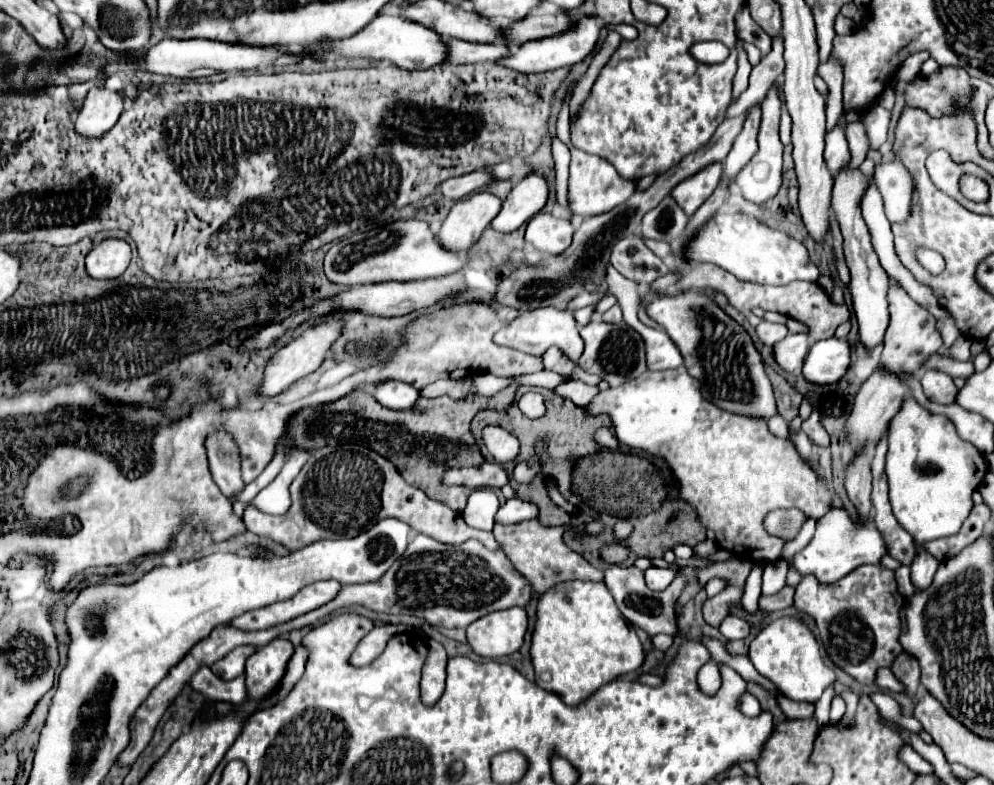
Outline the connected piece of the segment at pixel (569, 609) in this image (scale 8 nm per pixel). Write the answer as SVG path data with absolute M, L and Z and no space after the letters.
M565 582L545 592L537 606L537 626L531 642L535 682L555 692L567 706L585 702L597 688L637 670L643 660L643 644L635 628L621 616L603 582Z

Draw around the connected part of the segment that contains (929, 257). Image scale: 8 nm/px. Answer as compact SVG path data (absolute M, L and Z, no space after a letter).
M921 252L921 264L925 266L925 262L929 264L929 272L933 274L933 276L937 276L937 274L941 274L941 270L945 268L945 260L937 254L937 252Z

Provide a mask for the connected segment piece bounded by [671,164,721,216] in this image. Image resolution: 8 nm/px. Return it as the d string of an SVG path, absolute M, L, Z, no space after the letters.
M711 164L701 172L697 172L695 176L689 176L681 184L677 184L671 194L683 208L683 212L691 216L713 194L713 190L719 184L719 178L721 178L721 164Z

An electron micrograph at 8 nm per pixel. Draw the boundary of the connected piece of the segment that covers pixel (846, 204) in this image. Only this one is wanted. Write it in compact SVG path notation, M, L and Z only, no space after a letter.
M845 164L839 174L835 176L835 186L833 186L833 200L831 200L831 208L837 216L841 234L843 234L843 252L845 252L845 262L851 270L851 296L853 296L853 308L855 308L855 316L859 322L859 334L865 346L873 348L883 340L883 334L887 330L889 324L889 310L887 310L887 282L889 276L887 272L881 268L877 254L873 250L871 244L871 234L869 228L861 216L861 198L867 190L870 182L873 180L871 176L861 174L859 168L849 168L849 164Z

